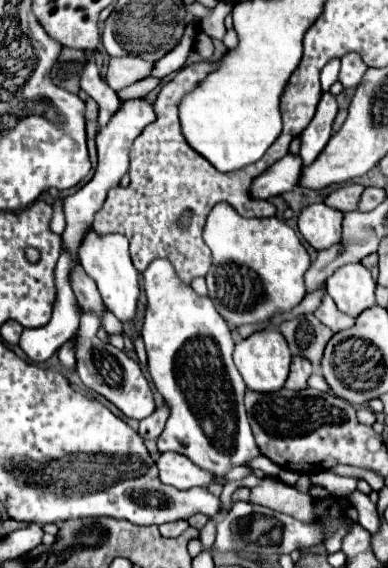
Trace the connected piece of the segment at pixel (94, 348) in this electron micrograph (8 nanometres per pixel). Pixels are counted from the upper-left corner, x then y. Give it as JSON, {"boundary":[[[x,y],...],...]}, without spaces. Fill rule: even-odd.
{"boundary":[[[86,311],[80,319],[80,329],[78,329],[78,337],[76,337],[76,365],[78,365],[78,375],[80,375],[82,383],[86,387],[94,389],[96,393],[104,395],[110,403],[114,403],[130,419],[140,421],[140,419],[152,415],[156,409],[156,403],[154,403],[150,383],[146,381],[140,365],[134,359],[130,359],[124,351],[108,345],[106,341],[100,341],[96,337],[94,327],[100,327],[98,315],[92,311]]]}

